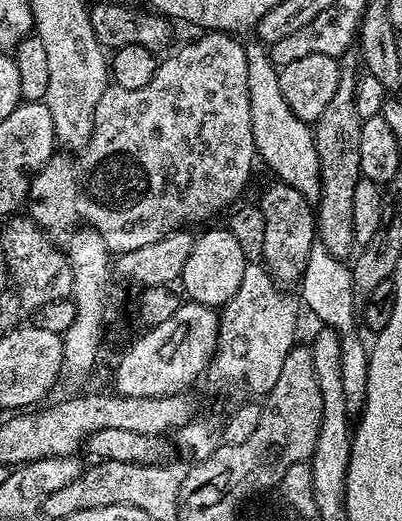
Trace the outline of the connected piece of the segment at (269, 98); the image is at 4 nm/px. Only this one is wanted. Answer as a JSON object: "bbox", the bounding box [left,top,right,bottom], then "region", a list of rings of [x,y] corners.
{"bbox":[234,19,320,203],"region":[[[258,19],[241,22],[235,25],[234,33],[243,36],[246,69],[249,73],[249,106],[250,121],[253,122],[253,136],[258,157],[271,168],[274,176],[280,183],[291,185],[309,202],[316,203],[320,196],[320,162],[317,158],[314,131],[304,120],[297,118],[281,91],[278,67],[272,62],[268,47],[258,39],[255,31]]]}

